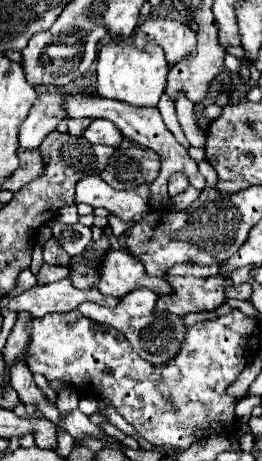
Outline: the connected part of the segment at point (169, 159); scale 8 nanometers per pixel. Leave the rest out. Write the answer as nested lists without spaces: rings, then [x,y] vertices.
[[[81,94],[67,96],[65,108],[67,108],[67,118],[85,118],[85,116],[89,116],[89,118],[111,120],[125,134],[125,138],[135,140],[137,144],[141,144],[141,146],[145,146],[145,148],[149,148],[149,150],[159,154],[159,158],[161,158],[161,172],[159,172],[157,180],[149,186],[151,188],[151,206],[159,208],[159,206],[165,206],[169,202],[167,180],[175,172],[183,172],[189,178],[190,184],[200,191],[206,187],[205,178],[197,170],[197,162],[187,154],[187,150],[167,130],[167,126],[163,124],[163,118],[161,118],[157,108],[139,108],[139,106],[131,106],[131,104],[125,104],[125,102],[117,102],[117,100],[105,100],[105,98],[99,98],[99,96],[87,98],[87,96],[81,96]]]

